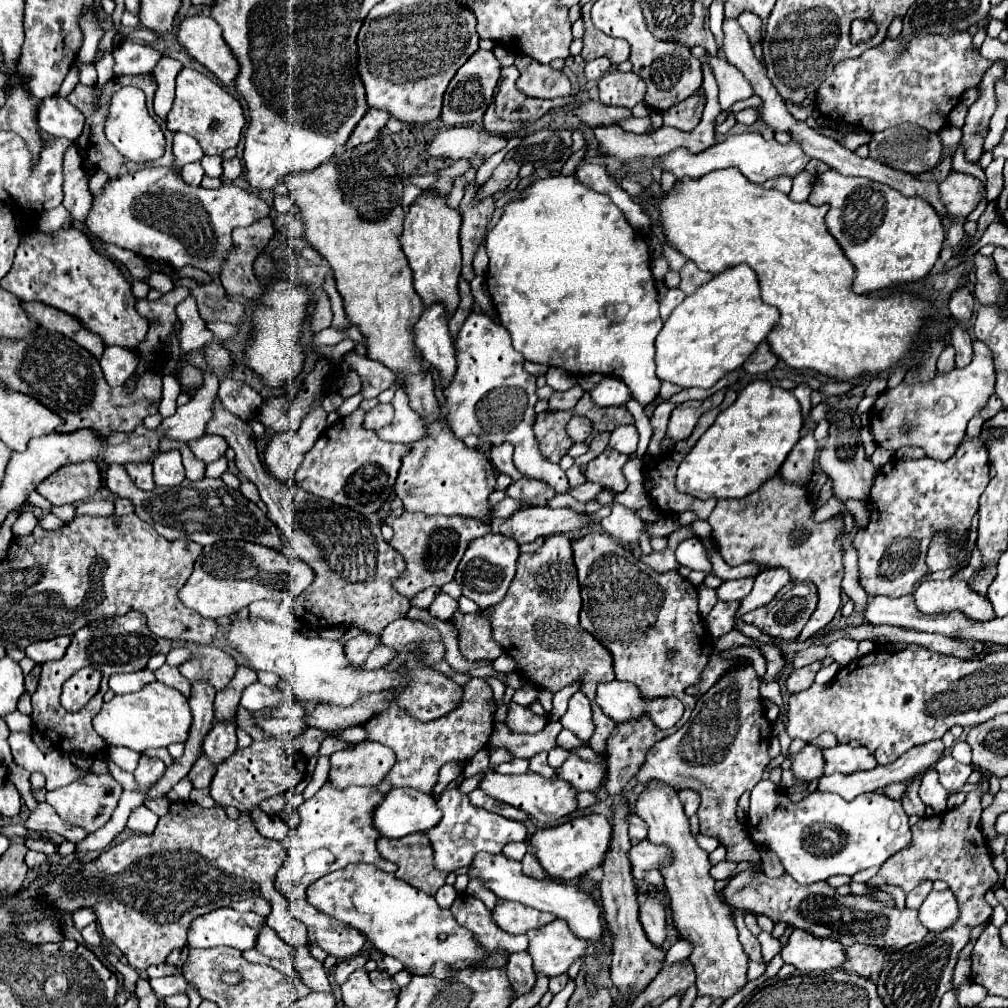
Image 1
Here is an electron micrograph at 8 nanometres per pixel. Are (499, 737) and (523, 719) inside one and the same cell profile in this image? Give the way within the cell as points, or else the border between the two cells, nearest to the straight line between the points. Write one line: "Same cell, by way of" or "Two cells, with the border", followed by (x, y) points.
Two cells, with the border (505, 723), (511, 730), (514, 730), (515, 732), (536, 734), (537, 732), (543, 730), (543, 728), (548, 724), (549, 721)

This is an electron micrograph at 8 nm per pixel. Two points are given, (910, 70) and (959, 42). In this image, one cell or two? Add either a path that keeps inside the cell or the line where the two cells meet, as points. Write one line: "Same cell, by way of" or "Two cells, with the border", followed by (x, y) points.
Same cell, by way of (923, 70), (956, 59)

